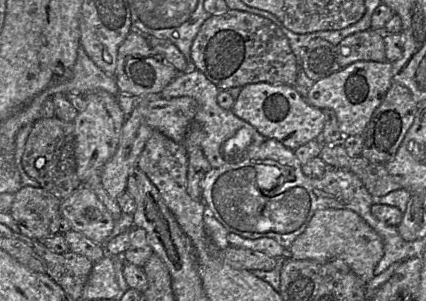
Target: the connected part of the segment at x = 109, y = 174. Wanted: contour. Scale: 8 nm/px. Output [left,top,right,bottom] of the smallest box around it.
[101,104,152,200]

